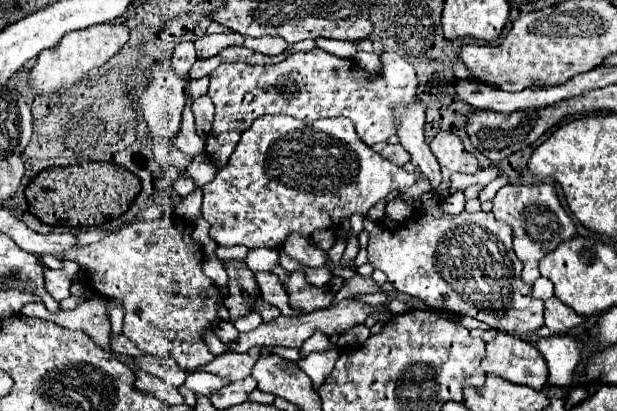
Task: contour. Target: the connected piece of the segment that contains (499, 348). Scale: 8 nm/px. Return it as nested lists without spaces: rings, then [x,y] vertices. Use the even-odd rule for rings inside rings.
[[[502,332],[486,342],[482,370],[530,388],[542,388],[548,380],[546,360],[536,346],[528,340],[518,340],[516,336],[506,336]]]

